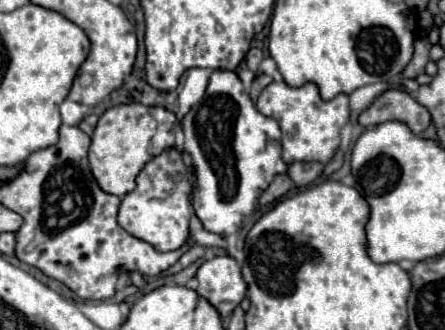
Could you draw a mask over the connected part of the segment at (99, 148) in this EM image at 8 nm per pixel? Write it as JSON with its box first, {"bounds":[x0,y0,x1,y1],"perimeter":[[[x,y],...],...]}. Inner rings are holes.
{"bounds":[89,103,175,195],"perimeter":[[[127,103],[127,105],[117,105],[107,109],[91,137],[91,147],[89,147],[89,163],[93,177],[111,195],[125,195],[135,189],[135,179],[155,155],[171,149],[175,145],[175,113],[157,107],[157,105],[143,105],[143,103]]]}

